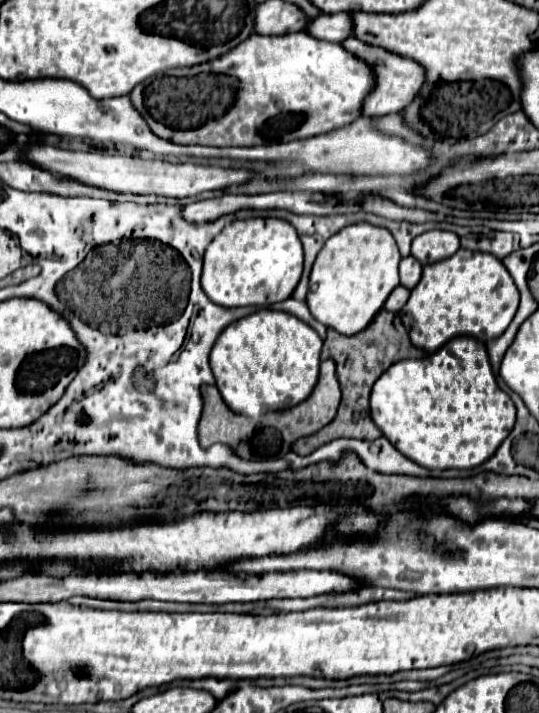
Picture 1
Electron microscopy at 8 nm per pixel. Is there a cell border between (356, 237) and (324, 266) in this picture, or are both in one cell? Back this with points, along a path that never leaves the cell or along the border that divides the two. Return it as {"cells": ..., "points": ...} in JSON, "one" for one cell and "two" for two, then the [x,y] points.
{"cells":"one","points":[[332,266]]}

